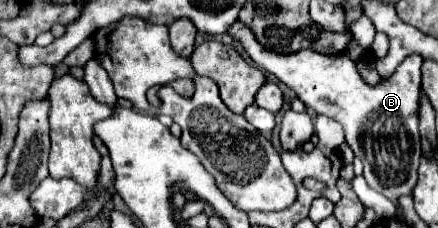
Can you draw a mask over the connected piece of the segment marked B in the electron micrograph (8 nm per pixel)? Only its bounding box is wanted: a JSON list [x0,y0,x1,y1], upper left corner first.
[230,22,422,204]

